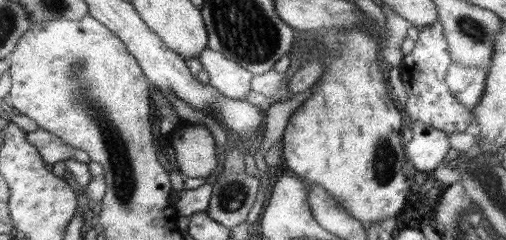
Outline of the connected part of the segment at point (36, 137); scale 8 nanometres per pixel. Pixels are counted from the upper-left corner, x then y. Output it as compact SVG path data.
M37 128L32 132L24 133L24 138L28 144L36 148L45 164L53 165L56 161L64 162L66 159L74 159L74 161L84 164L90 161L87 153L62 142L58 136L48 133L46 130Z

